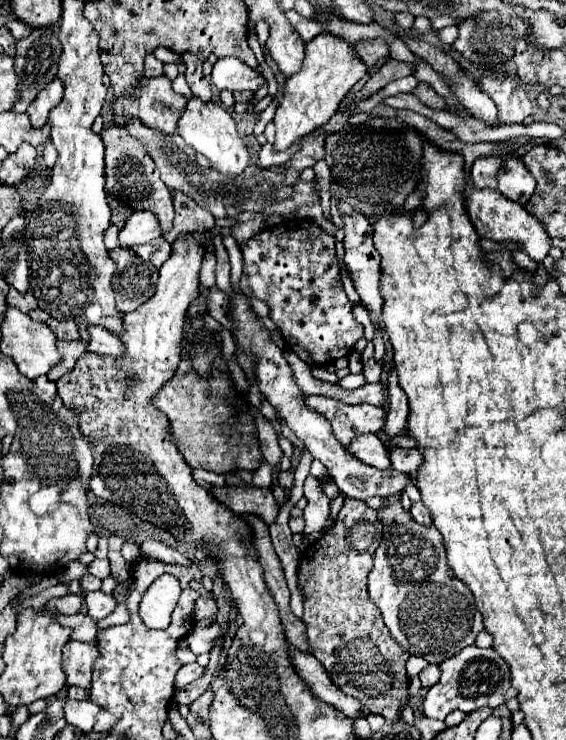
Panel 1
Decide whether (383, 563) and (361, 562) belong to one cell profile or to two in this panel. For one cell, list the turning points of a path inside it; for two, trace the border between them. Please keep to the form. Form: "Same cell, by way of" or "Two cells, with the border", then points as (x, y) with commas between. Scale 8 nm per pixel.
Two cells, with the border (377, 511), (378, 518), (382, 523), (381, 542), (373, 553), (373, 568), (368, 574), (367, 587), (369, 597), (381, 610), (383, 618)

